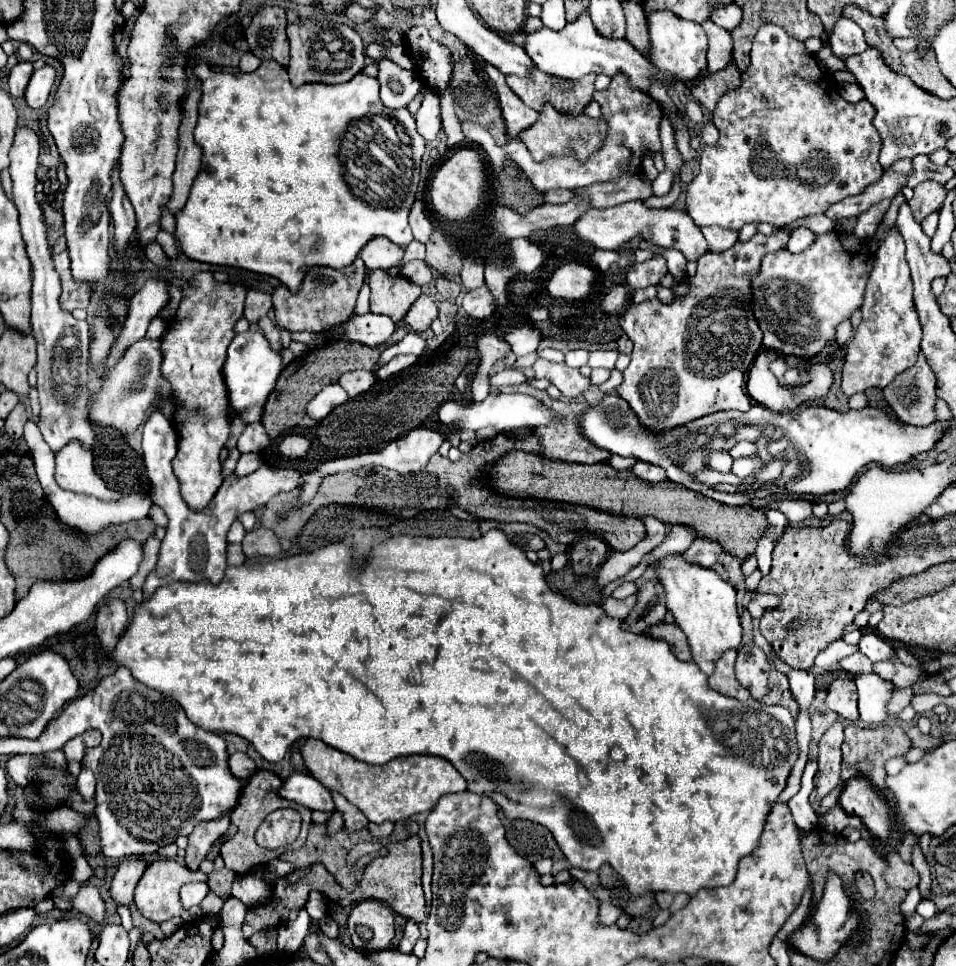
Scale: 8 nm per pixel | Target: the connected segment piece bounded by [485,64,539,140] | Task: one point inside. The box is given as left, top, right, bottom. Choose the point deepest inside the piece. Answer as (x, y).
(517, 116)

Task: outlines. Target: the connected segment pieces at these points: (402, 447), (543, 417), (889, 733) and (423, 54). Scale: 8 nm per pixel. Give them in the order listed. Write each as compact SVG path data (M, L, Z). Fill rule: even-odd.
M415 428L415 430L411 430L407 436L403 436L403 438L395 440L395 442L391 442L385 450L338 458L329 462L321 462L321 464L317 464L315 471L323 475L328 475L336 472L357 470L365 466L381 466L383 468L389 468L389 470L395 470L395 472L399 472L399 474L419 472L421 468L425 468L425 464L427 464L429 458L439 450L441 444L443 444L443 436L441 436L439 432L429 430L429 428Z
M491 394L485 402L473 402L469 406L461 406L459 402L445 402L439 408L439 420L443 424L459 424L461 430L479 430L485 426L495 426L499 432L509 432L515 428L537 428L543 424L551 424L555 412L545 404L527 394Z
M887 724L887 726L877 726L877 728L859 728L859 726L847 726L845 728L845 742L843 742L843 760L851 766L857 768L865 774L869 774L871 784L875 784L883 794L887 790L885 786L885 762L891 756L905 754L911 748L911 740L907 738L905 730L897 724Z
M417 26L411 32L407 32L405 42L411 48L411 54L421 64L427 64L427 68L421 68L419 72L421 80L427 86L431 86L437 94L441 94L451 74L451 62L449 62L451 52L443 44L435 42L423 26Z

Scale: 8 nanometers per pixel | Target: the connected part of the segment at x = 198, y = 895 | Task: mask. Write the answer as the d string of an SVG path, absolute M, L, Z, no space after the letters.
M191 882L191 884L185 884L181 888L181 902L185 908L191 908L191 906L197 906L201 904L201 900L207 896L209 892L209 886L203 884L203 882Z

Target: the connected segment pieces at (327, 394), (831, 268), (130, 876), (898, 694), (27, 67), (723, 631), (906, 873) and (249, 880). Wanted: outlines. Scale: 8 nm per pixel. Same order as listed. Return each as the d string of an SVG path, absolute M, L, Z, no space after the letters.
M329 384L307 404L307 416L315 422L321 422L333 408L341 406L347 400L349 396L339 384Z
M831 230L829 234L817 234L817 240L799 254L791 254L789 250L777 250L767 254L761 260L759 274L753 278L753 300L751 310L755 320L763 332L763 346L771 348L779 354L793 354L801 360L815 358L833 338L837 326L853 316L857 308L863 304L863 292L873 270L875 256L869 250L867 242L859 240L853 232L837 232Z
M123 860L121 862L121 866L117 868L117 872L113 876L111 888L109 888L109 894L115 904L131 906L135 886L137 886L141 874L145 872L145 868L147 868L147 864L143 860Z
M911 687L896 689L893 694L891 700L889 700L887 709L890 715L894 715L899 713L904 708L909 706L910 701L913 697L914 693Z
M19 60L13 68L11 68L11 74L9 74L9 90L11 90L11 96L13 98L21 98L27 84L29 84L29 78L33 74L33 66L31 62L25 62L25 60Z
M681 554L665 556L657 566L657 574L667 592L667 610L671 610L675 624L689 640L693 662L709 676L725 650L741 646L743 628L735 606L735 590L715 570L689 564L681 558Z
M891 852L887 856L887 864L889 866L887 866L887 872L885 872L885 880L887 880L889 886L911 890L913 886L919 884L917 870L909 862L903 862L897 852Z
M245 874L245 876L235 878L231 894L237 900L241 900L247 908L251 908L257 904L265 904L271 898L273 888L269 884L265 884L261 878L255 878L253 874Z

